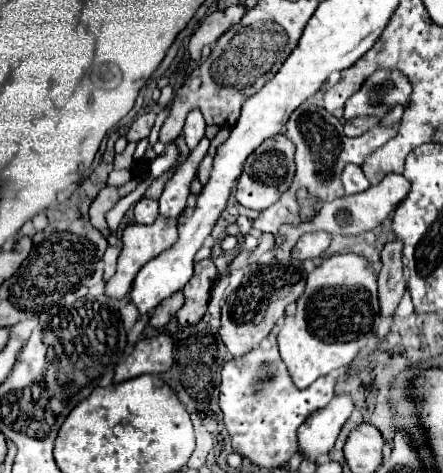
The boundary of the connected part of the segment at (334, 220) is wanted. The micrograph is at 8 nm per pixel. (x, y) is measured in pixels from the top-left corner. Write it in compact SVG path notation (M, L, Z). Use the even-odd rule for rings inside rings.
M389 174L379 184L367 188L365 192L325 202L323 208L321 208L321 212L313 220L301 222L301 224L283 224L279 228L279 234L283 236L283 244L279 248L285 250L285 252L291 252L291 248L295 246L295 242L297 242L297 238L301 234L317 232L317 230L325 230L329 234L343 234L343 236L359 236L363 232L369 232L369 230L377 228L395 210L395 206L399 206L399 202L403 202L407 198L409 190L411 190L411 186L409 186L409 182L407 182L405 176Z

